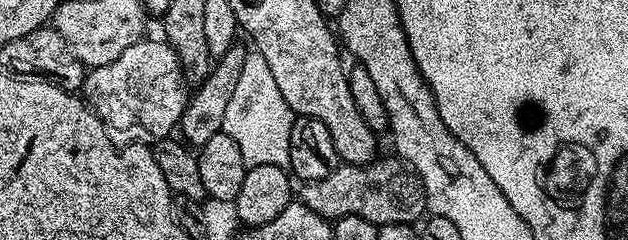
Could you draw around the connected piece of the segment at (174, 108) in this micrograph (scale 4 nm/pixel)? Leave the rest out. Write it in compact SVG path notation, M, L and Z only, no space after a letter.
M162 39L137 41L120 54L120 59L93 66L82 80L80 93L103 125L115 134L123 133L130 143L153 143L171 136L179 128L188 104L182 64L176 51Z

